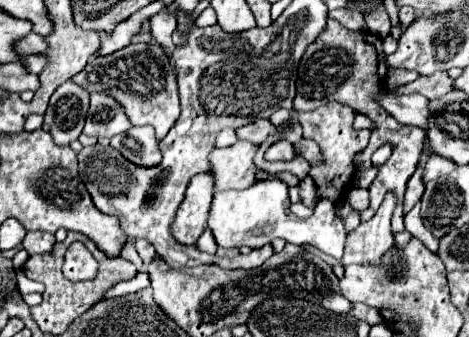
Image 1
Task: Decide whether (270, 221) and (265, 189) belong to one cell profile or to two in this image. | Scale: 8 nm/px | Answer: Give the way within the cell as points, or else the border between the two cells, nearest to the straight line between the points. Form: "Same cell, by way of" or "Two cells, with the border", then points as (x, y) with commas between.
Same cell, by way of (271, 205)

